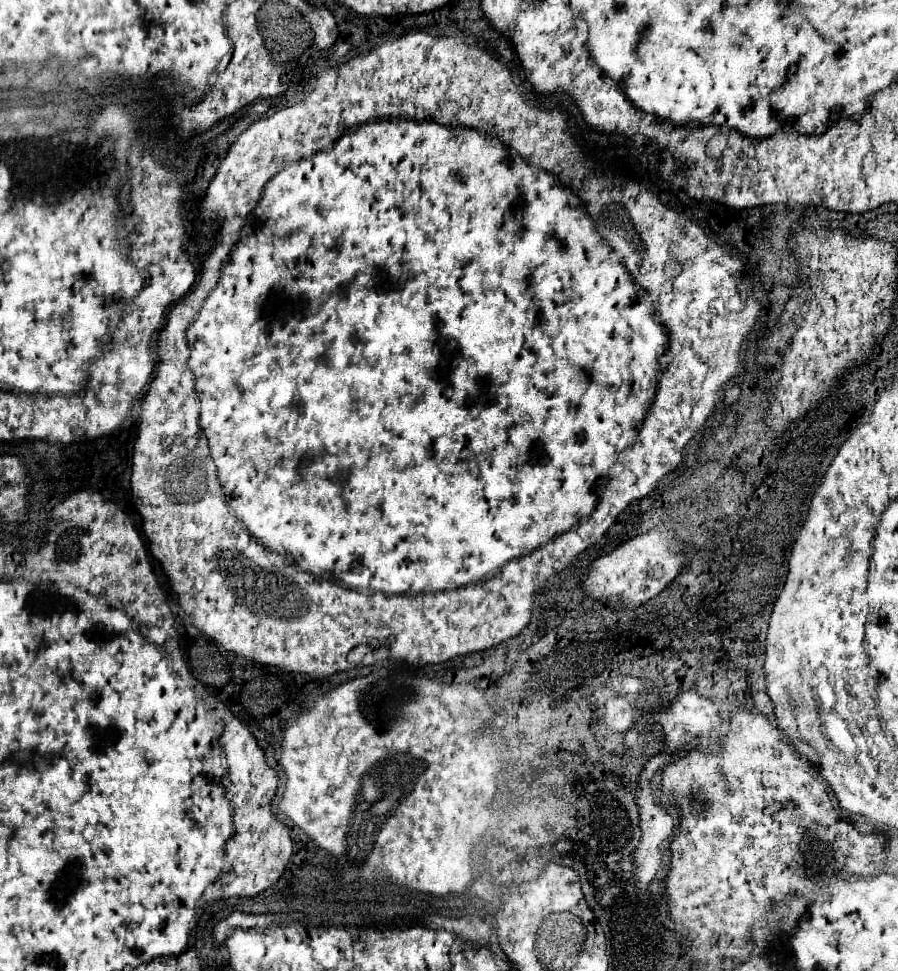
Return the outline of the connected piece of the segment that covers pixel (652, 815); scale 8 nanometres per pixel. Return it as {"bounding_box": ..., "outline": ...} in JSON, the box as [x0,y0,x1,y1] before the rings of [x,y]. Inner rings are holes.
{"bounding_box":[635,755,675,879],"outline":[[[655,755],[651,761],[645,763],[645,769],[641,773],[641,779],[639,779],[639,791],[637,791],[637,807],[639,807],[640,827],[643,831],[643,837],[641,837],[641,843],[637,847],[637,853],[635,853],[635,861],[639,863],[639,869],[643,873],[647,873],[647,879],[651,879],[659,865],[661,865],[661,859],[663,859],[663,853],[665,853],[665,847],[667,847],[667,841],[673,833],[673,827],[675,827],[675,817],[659,803],[655,791],[651,789],[651,779],[653,775],[665,765],[665,761],[661,761],[661,755]]]}

